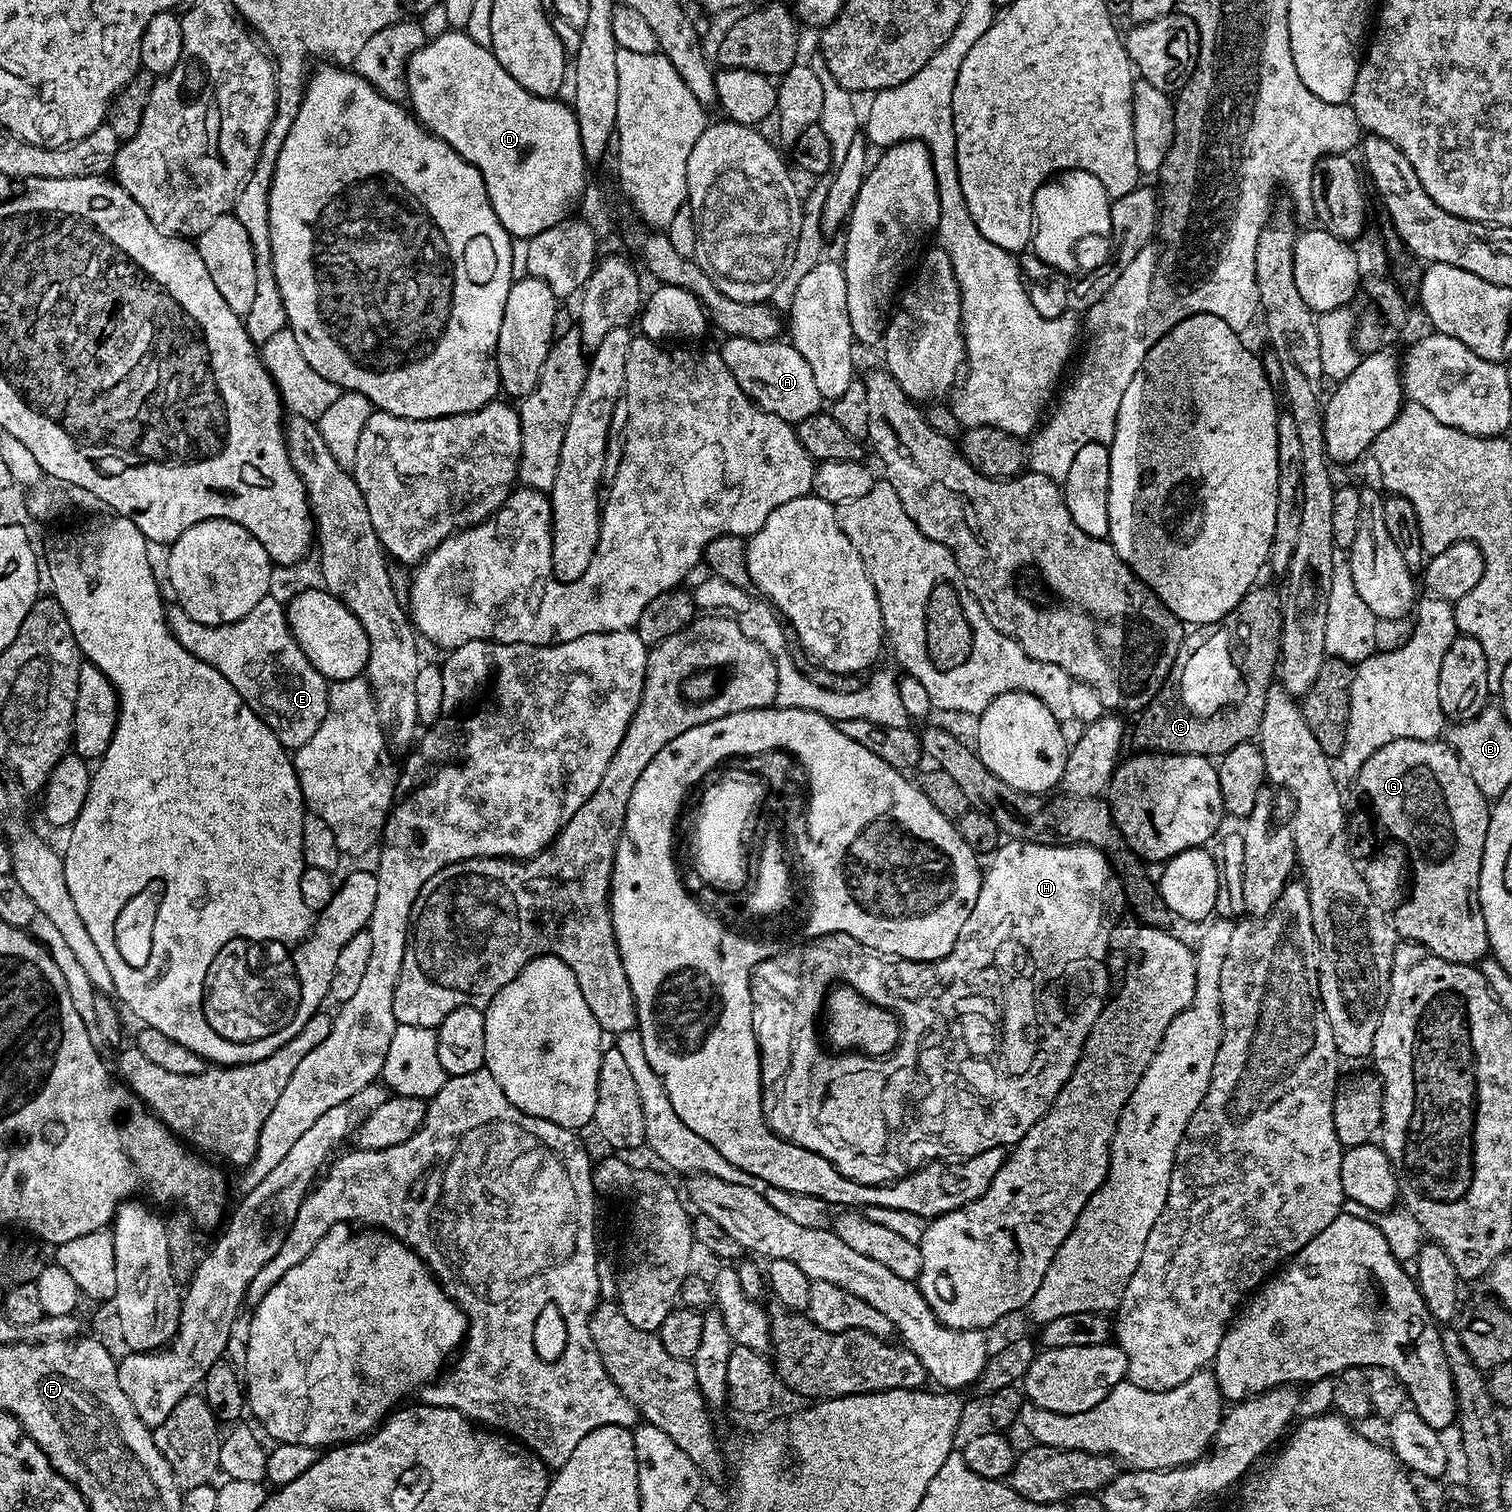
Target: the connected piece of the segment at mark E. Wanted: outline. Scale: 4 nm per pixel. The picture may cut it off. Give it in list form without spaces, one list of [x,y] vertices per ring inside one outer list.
[[[266,594],[245,618],[217,625],[194,622],[184,608],[172,604],[165,611],[165,620],[175,640],[188,653],[214,666],[274,730],[284,748],[298,749],[312,738],[327,712],[329,683],[295,640],[282,602]]]

